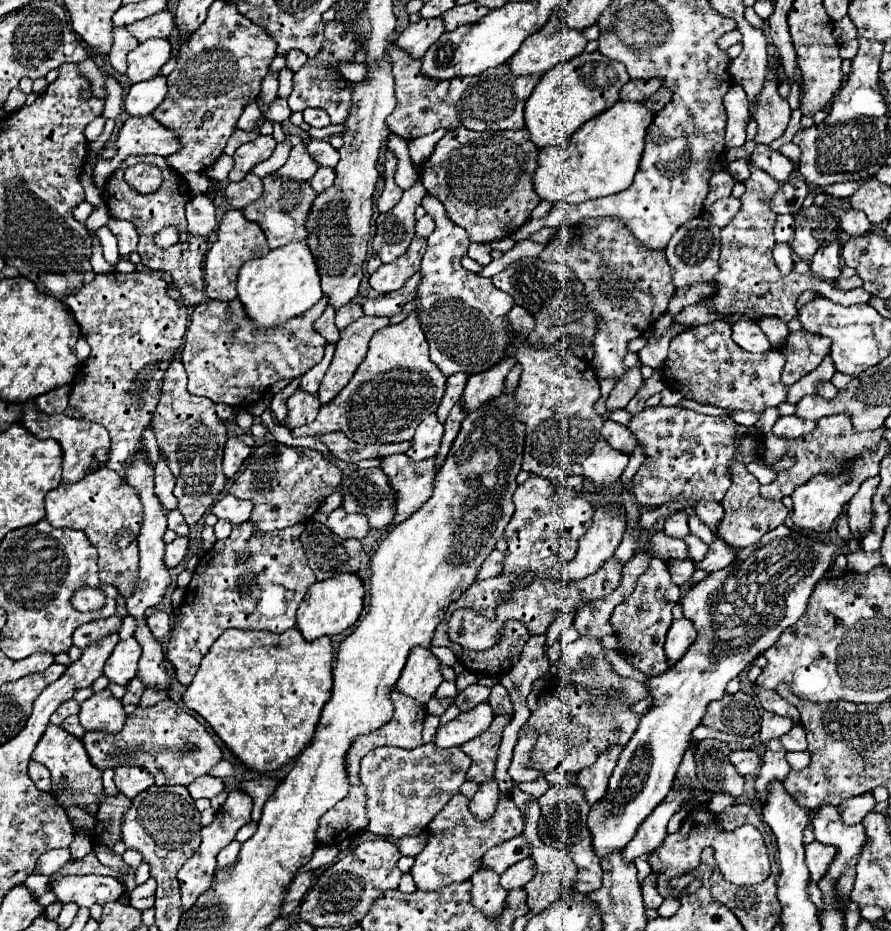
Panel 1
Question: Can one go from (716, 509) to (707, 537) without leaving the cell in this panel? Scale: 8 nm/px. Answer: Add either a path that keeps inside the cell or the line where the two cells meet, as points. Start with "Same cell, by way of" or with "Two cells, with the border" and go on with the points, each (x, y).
Two cells, with the border (695, 514), (717, 536)

